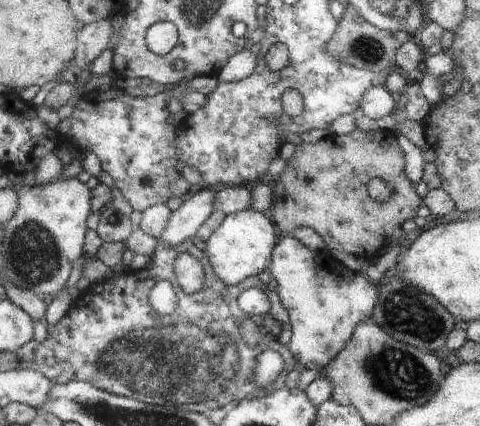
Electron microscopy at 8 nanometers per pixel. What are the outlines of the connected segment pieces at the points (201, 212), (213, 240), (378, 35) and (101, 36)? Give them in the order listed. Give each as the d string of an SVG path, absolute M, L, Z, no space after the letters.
M209 188L195 190L188 200L185 200L177 210L172 211L170 220L160 236L162 242L176 246L195 236L198 228L212 214L214 198L216 198L215 190Z
M250 209L226 215L222 224L208 237L205 253L214 274L224 284L236 286L252 274L268 271L276 246L276 232L268 216Z
M348 5L344 8L339 19L337 32L328 42L328 51L340 62L359 69L366 69L387 75L393 71L399 72L396 67L397 50L406 42L404 31L385 31L363 19L356 8Z
M106 19L102 22L84 25L81 33L78 34L77 54L74 57L75 66L86 68L104 50L109 48L110 36L112 36L112 21Z

